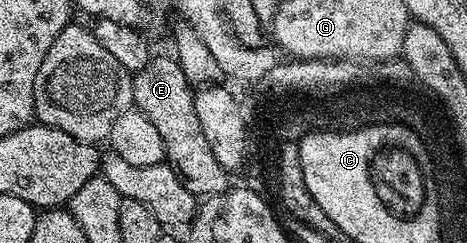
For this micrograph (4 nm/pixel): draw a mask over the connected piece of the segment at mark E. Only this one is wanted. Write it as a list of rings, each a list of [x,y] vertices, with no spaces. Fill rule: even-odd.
[[[155,57],[145,69],[137,72],[133,79],[133,103],[138,111],[149,117],[149,121],[153,121],[153,125],[157,125],[157,133],[161,133],[161,141],[167,150],[166,162],[178,171],[189,193],[206,197],[228,190],[228,168],[220,165],[213,149],[209,149],[209,141],[205,141],[199,111],[195,107],[195,91],[178,59]]]

